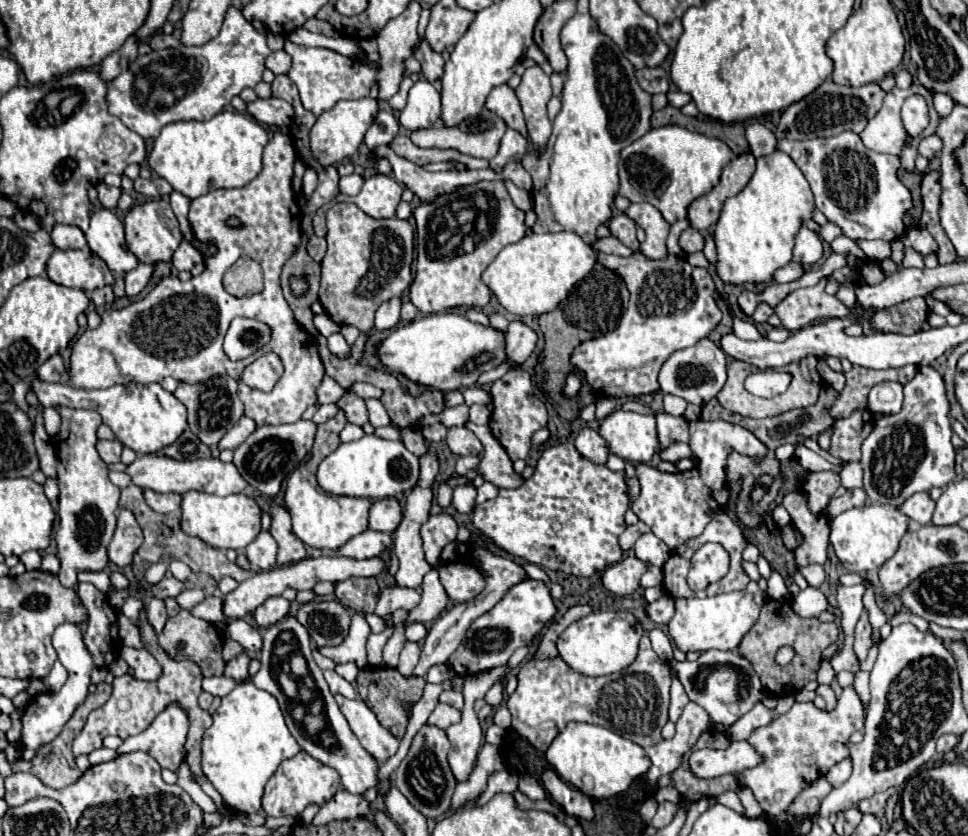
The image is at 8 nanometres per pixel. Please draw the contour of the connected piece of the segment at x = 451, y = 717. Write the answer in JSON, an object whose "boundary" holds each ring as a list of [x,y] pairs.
{"boundary":[[[437,704],[437,708],[433,710],[433,714],[429,716],[427,720],[429,724],[435,724],[439,728],[449,728],[451,724],[457,724],[461,722],[461,710],[453,708],[453,706],[447,706],[447,704]]]}

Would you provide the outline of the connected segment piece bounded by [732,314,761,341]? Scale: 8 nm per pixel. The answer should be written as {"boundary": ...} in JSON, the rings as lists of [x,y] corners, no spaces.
{"boundary":[[[734,314],[733,318],[733,333],[743,340],[758,340],[761,338],[761,334],[757,330],[756,326],[752,322],[740,321]]]}

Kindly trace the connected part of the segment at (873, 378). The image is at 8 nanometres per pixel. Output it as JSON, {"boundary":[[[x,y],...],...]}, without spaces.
{"boundary":[[[909,364],[905,368],[891,368],[891,370],[867,370],[861,366],[853,366],[845,374],[847,384],[845,384],[843,392],[839,394],[839,398],[835,400],[835,404],[831,408],[831,416],[843,418],[843,416],[849,416],[857,408],[865,408],[867,394],[875,384],[879,384],[883,380],[895,380],[899,384],[907,384],[915,374],[917,374],[917,368],[913,364]]]}

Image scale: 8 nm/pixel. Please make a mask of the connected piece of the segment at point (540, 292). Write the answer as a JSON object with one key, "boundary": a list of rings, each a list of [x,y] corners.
{"boundary":[[[575,232],[527,234],[497,254],[497,258],[483,272],[483,282],[491,288],[507,312],[517,316],[539,316],[557,308],[569,290],[593,270],[595,262],[597,258],[593,248]]]}

